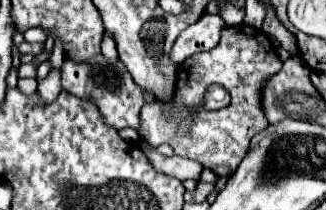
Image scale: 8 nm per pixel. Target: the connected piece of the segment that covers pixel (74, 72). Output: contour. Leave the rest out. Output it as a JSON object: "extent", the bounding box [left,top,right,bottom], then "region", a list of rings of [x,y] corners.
{"extent":[61,55,145,131],"region":[[[97,55],[87,63],[75,63],[71,59],[65,59],[61,67],[61,87],[63,91],[83,101],[95,103],[109,127],[115,127],[117,131],[123,127],[139,127],[139,111],[145,103],[145,93],[131,81],[131,75],[121,61],[109,61],[103,55]]]}

